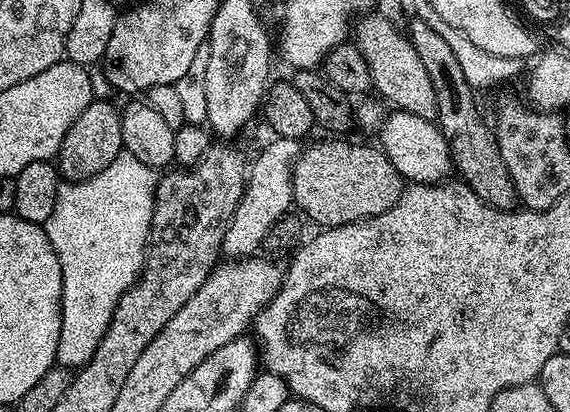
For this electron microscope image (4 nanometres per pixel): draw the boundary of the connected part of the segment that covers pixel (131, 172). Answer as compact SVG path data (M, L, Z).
M123 151L99 175L60 186L55 211L43 226L61 264L58 366L77 371L89 364L119 299L141 276L158 180L158 170Z

